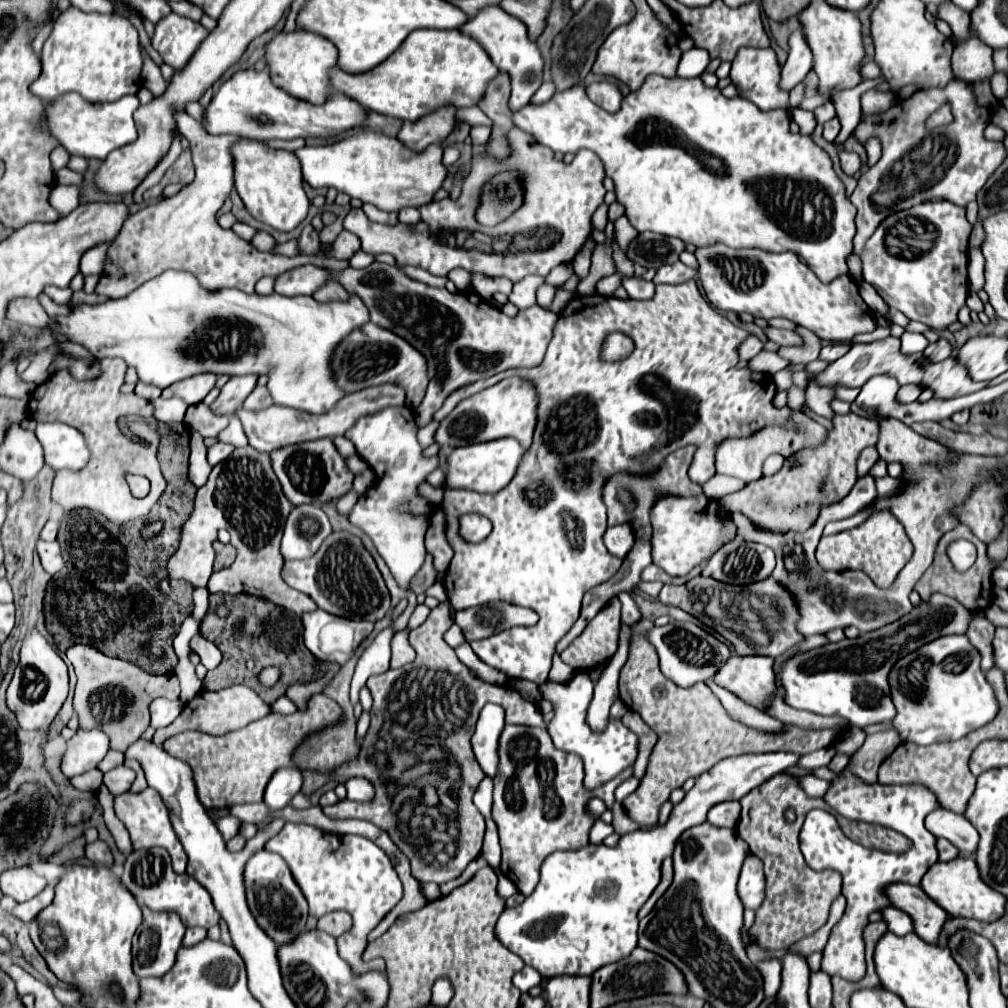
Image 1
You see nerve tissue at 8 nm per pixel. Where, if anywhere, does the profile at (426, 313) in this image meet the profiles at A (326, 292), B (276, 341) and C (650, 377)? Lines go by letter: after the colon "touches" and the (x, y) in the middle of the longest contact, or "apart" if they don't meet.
A: touches (338, 283)
B: touches (364, 304)
C: touches (502, 371)

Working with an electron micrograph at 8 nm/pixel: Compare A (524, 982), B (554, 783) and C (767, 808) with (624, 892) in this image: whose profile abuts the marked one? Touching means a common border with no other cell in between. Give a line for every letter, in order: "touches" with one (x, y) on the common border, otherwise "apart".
A: touches (534, 969)
B: touches (545, 858)
C: touches (761, 785)

